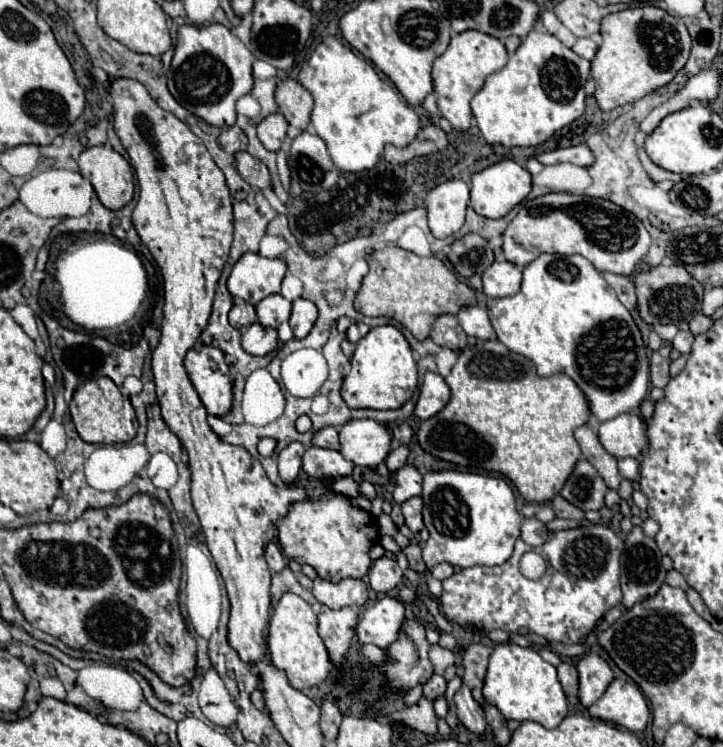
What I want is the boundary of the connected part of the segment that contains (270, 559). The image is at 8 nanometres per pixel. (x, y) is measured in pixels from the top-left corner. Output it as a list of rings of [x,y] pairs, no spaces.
[[[268,543],[264,557],[266,557],[266,563],[268,563],[270,571],[274,571],[274,573],[280,573],[288,567],[288,559],[282,555],[282,551],[276,543]]]

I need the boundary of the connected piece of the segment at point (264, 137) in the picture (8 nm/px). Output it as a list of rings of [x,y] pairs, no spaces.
[[[272,113],[258,123],[258,137],[266,149],[278,151],[286,139],[288,121],[282,113]]]

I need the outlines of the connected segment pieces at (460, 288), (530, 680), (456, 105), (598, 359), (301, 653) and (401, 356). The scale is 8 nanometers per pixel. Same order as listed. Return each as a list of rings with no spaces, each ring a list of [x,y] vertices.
[[[398,245],[376,249],[368,257],[370,271],[364,275],[362,285],[354,299],[354,309],[362,315],[384,315],[396,319],[412,331],[416,339],[426,339],[434,321],[440,315],[456,315],[460,307],[476,305],[474,291],[464,285],[438,257],[420,257]]]
[[[516,643],[496,645],[484,681],[484,699],[500,709],[506,719],[536,721],[546,729],[554,729],[568,715],[568,701],[556,675],[556,667],[546,663],[538,651],[524,649]]]
[[[468,29],[452,37],[444,55],[440,55],[434,61],[432,79],[434,79],[434,93],[438,97],[438,109],[452,123],[454,129],[464,131],[470,127],[470,121],[472,121],[470,99],[482,87],[484,79],[500,71],[506,65],[506,61],[508,61],[508,53],[506,53],[504,43],[488,33]]]
[[[542,253],[538,259],[524,267],[522,275],[522,289],[516,295],[496,299],[492,307],[492,321],[498,341],[504,343],[510,351],[530,359],[536,365],[540,377],[566,373],[586,395],[590,415],[600,423],[622,413],[636,411],[640,401],[646,397],[650,383],[650,367],[642,335],[628,309],[618,301],[614,289],[604,281],[594,265],[580,255],[566,257],[556,253]]]
[[[284,593],[282,599],[278,601],[278,605],[274,607],[274,613],[270,619],[268,649],[270,649],[272,663],[286,671],[290,685],[298,691],[320,685],[332,669],[328,651],[326,651],[316,627],[318,627],[318,619],[316,619],[312,607],[302,597],[294,595],[294,593]]]
[[[380,325],[370,329],[370,333],[356,345],[356,351],[352,355],[352,371],[342,385],[342,399],[348,407],[354,409],[398,409],[414,395],[416,387],[416,361],[406,337],[394,325]]]

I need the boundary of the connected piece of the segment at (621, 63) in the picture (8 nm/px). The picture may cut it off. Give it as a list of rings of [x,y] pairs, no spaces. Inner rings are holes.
[[[654,5],[606,15],[600,33],[602,45],[592,59],[592,75],[598,79],[594,95],[602,111],[634,103],[670,83],[688,61],[690,33],[686,25]]]

